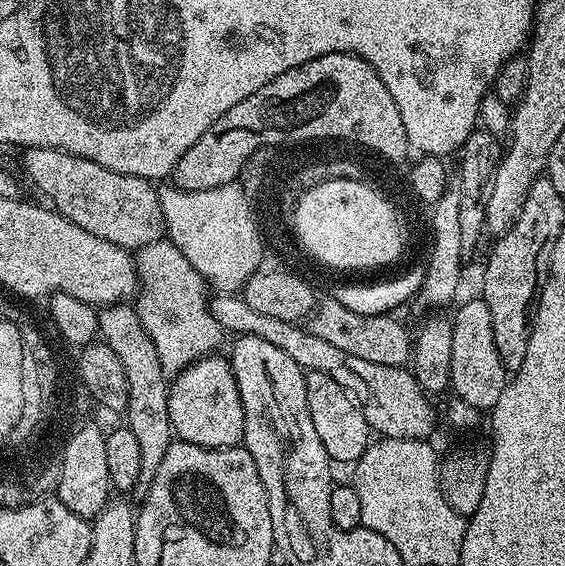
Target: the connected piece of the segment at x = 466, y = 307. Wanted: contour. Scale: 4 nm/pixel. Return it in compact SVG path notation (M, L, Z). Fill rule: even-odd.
M482 297L468 299L457 309L456 315L451 316L451 320L454 337L450 352L451 390L455 398L466 401L466 405L474 405L481 413L487 412L495 407L504 386L510 381L510 372L502 365L502 357L498 357L498 345L494 345L490 309Z

